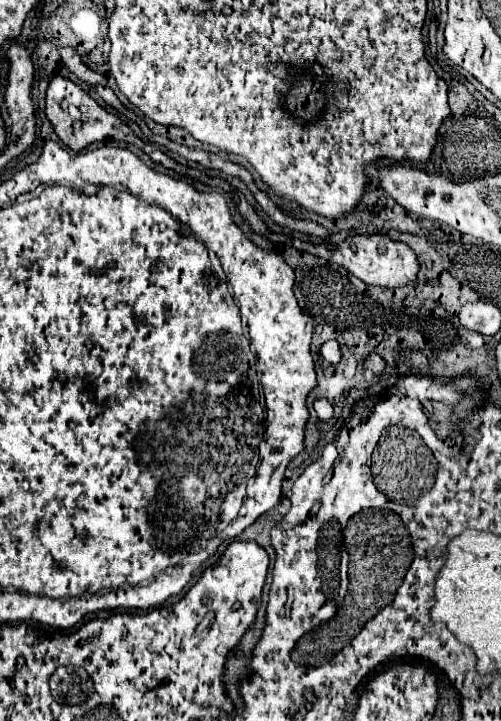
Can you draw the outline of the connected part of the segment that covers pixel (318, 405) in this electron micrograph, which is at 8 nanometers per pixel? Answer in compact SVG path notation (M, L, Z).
M318 399L318 401L314 403L314 411L316 411L318 419L324 421L324 423L330 423L332 417L334 417L334 407L332 407L332 403L326 401L326 399Z

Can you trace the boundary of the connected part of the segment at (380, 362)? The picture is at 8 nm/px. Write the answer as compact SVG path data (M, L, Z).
M370 353L370 355L366 355L364 369L370 371L374 377L382 377L382 375L384 375L384 369L386 369L386 361L384 361L384 357L378 355L378 353Z

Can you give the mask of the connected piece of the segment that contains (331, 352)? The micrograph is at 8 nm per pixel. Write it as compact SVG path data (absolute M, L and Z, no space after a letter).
M328 341L320 347L320 353L326 361L330 361L332 365L338 365L342 361L342 351L340 351L340 343L338 341Z

